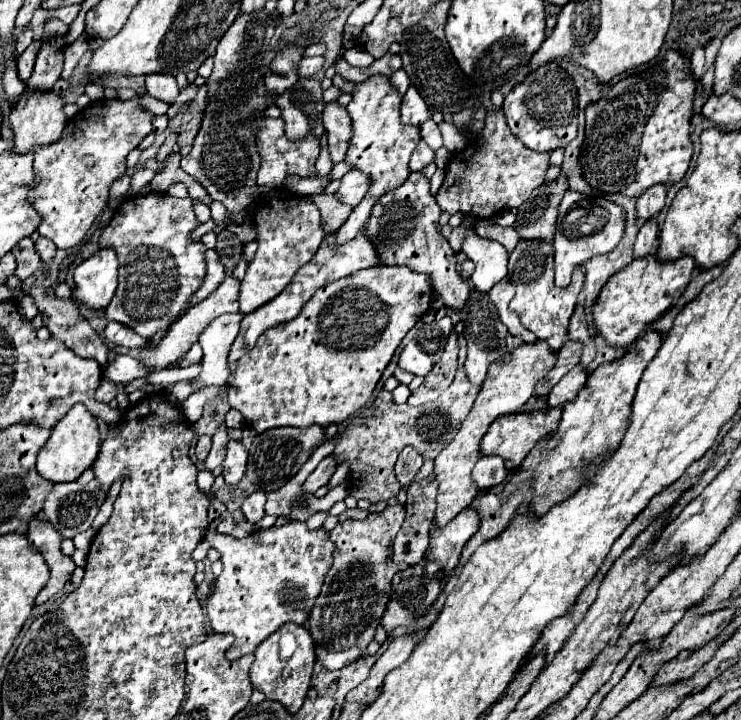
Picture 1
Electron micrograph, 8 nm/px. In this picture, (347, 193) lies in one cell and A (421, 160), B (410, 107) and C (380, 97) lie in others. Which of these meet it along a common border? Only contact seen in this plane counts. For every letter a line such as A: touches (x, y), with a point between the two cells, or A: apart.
A: apart
B: apart
C: touches (368, 185)

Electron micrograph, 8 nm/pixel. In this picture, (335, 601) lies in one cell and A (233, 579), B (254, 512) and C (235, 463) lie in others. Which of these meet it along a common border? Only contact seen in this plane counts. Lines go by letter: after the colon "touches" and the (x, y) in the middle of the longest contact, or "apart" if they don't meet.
A: touches (326, 573)
B: apart
C: apart

